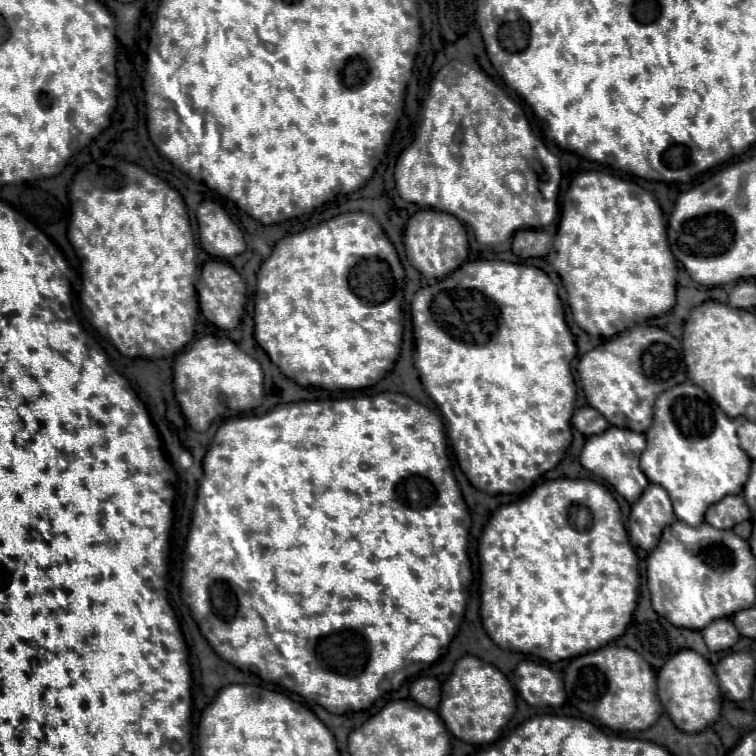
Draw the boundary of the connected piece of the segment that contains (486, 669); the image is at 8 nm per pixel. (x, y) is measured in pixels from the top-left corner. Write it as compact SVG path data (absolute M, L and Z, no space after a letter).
M464 655L456 661L450 679L442 687L442 701L438 713L446 723L448 731L460 741L472 745L488 745L502 735L502 729L512 719L516 711L514 695L516 693L510 681L500 673L500 669L490 663L484 663L474 655Z

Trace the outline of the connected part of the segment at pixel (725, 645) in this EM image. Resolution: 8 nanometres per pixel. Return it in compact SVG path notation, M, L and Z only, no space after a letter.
M724 617L724 621L712 621L708 629L702 629L702 637L710 651L726 651L738 641L740 635L736 633L736 627L732 625L732 621Z

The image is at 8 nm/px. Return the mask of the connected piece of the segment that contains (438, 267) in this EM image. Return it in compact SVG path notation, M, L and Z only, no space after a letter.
M420 209L408 219L404 231L404 247L412 267L416 267L424 277L436 279L456 271L468 257L468 237L464 225L454 215L436 209Z

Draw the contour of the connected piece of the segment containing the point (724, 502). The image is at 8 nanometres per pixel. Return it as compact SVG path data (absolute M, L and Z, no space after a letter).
M728 495L718 503L712 503L706 511L706 523L716 529L732 529L736 523L748 521L750 509L742 495Z

